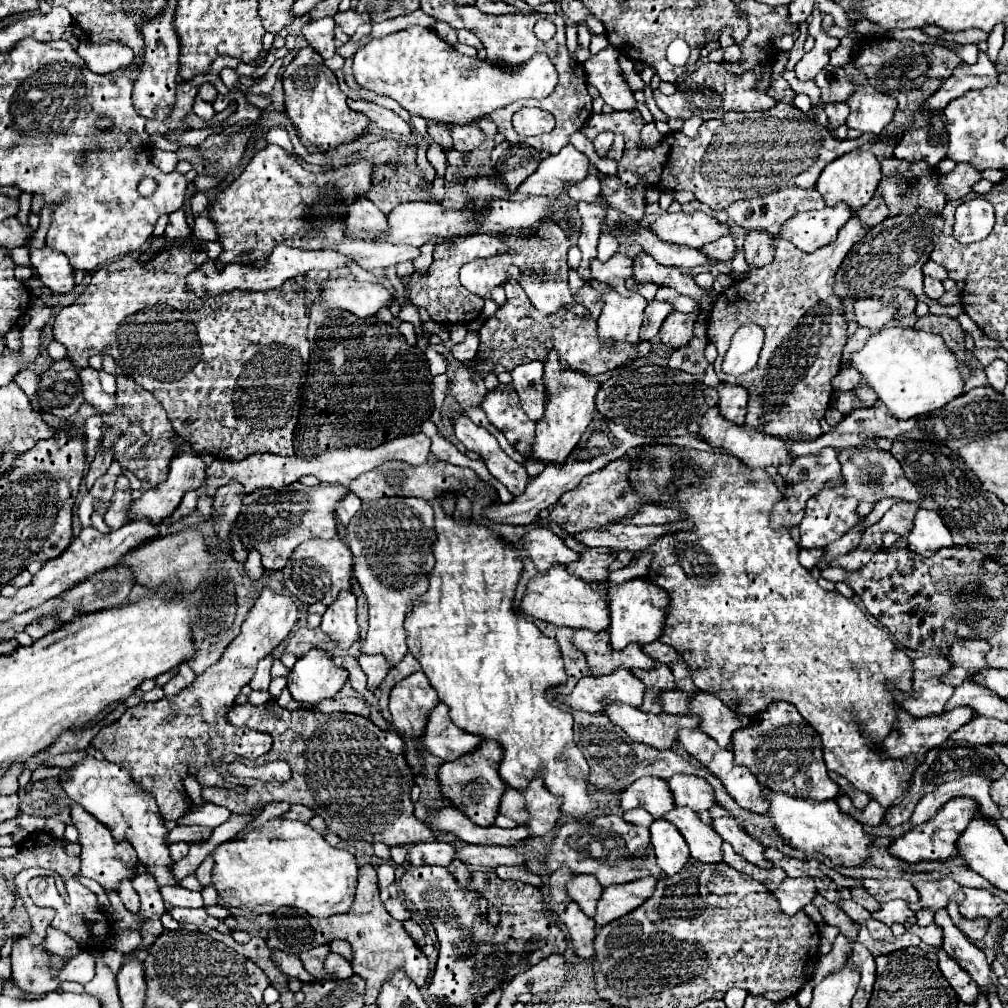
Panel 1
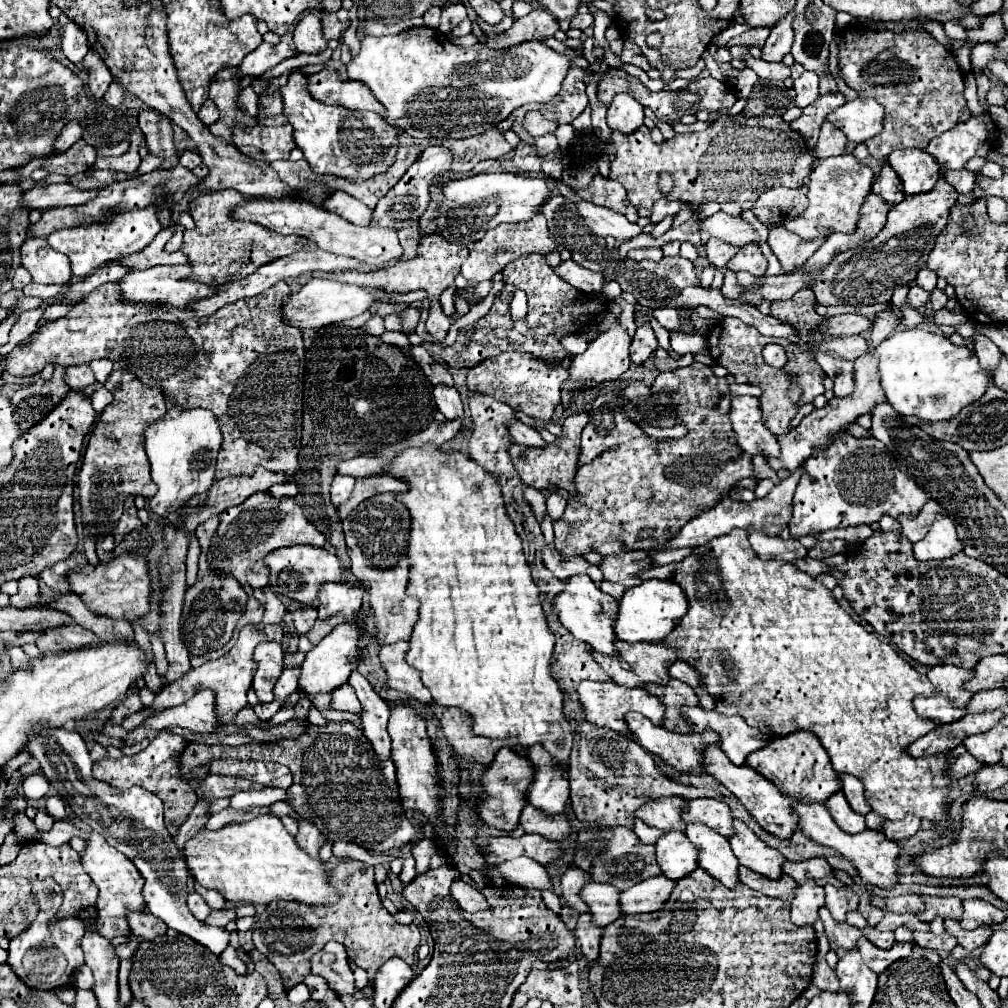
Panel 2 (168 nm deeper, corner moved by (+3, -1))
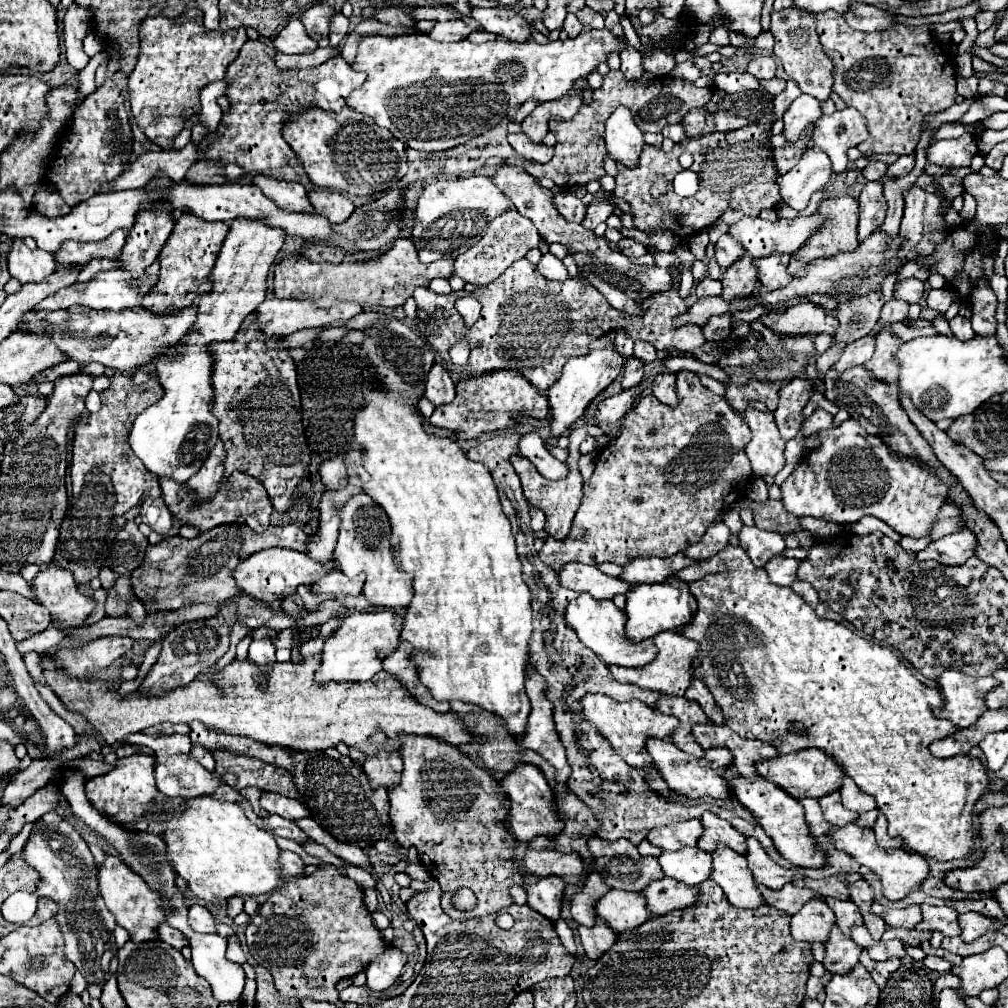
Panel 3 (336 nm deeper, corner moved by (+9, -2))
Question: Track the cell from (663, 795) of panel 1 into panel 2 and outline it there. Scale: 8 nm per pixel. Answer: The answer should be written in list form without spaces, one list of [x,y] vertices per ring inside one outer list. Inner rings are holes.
[[[669,796],[665,800],[649,800],[637,810],[637,818],[645,820],[645,824],[655,826],[663,832],[667,830],[683,830],[685,822],[681,820],[681,810],[685,806],[683,798]]]

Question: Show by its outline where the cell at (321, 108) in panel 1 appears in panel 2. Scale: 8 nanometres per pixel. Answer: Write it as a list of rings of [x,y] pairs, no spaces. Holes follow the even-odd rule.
[[[293,70],[289,82],[279,88],[283,98],[283,112],[293,126],[293,140],[303,152],[315,174],[335,174],[351,182],[361,182],[387,170],[397,152],[397,132],[373,112],[347,110],[341,106],[327,106],[315,100],[307,90],[307,74]]]

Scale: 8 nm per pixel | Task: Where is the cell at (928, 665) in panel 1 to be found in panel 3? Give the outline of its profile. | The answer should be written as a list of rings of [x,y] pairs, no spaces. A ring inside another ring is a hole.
[[[947,669],[939,679],[939,689],[943,693],[945,707],[937,713],[937,717],[949,719],[961,729],[973,725],[979,715],[987,711],[983,697],[995,685],[999,685],[995,677],[971,677],[955,669]]]

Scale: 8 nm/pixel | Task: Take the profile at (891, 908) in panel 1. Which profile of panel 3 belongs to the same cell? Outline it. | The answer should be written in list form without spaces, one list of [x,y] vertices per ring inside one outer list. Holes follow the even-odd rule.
[[[887,927],[887,931],[883,933],[883,941],[891,941],[891,939],[899,939],[905,945],[911,947],[919,947],[923,941],[931,939],[931,933],[919,933],[917,929],[897,929],[897,927]]]

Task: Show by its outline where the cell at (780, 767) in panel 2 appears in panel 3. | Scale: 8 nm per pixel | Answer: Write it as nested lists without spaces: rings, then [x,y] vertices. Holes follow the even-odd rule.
[[[803,749],[797,753],[789,753],[789,755],[781,755],[781,757],[763,761],[757,765],[757,773],[761,777],[773,781],[775,785],[779,785],[793,799],[805,799],[805,797],[819,799],[827,793],[839,791],[841,783],[843,783],[843,775],[845,775],[839,761],[835,761],[835,757],[831,757],[819,749]]]

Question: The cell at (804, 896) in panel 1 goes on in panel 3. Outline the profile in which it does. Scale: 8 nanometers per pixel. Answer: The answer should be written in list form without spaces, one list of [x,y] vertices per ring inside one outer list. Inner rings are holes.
[[[809,901],[799,913],[791,917],[791,935],[795,941],[807,943],[827,943],[831,927],[835,925],[835,915],[825,901]]]

